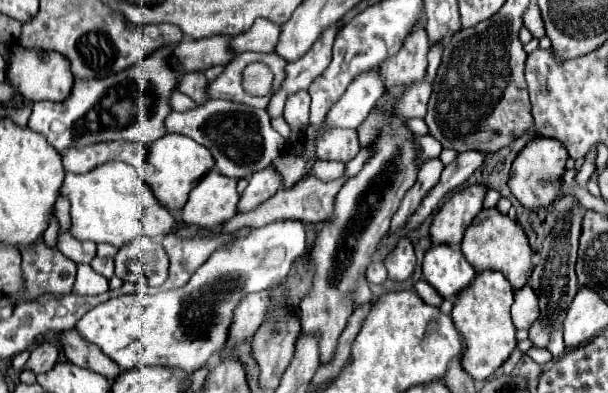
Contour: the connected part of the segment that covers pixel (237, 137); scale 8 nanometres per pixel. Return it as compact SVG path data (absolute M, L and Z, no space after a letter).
M208 100L188 112L172 112L164 120L168 134L184 134L204 144L214 160L216 170L230 178L248 178L250 174L270 166L284 150L284 138L272 128L266 110L258 110L246 104L236 104L228 100Z

